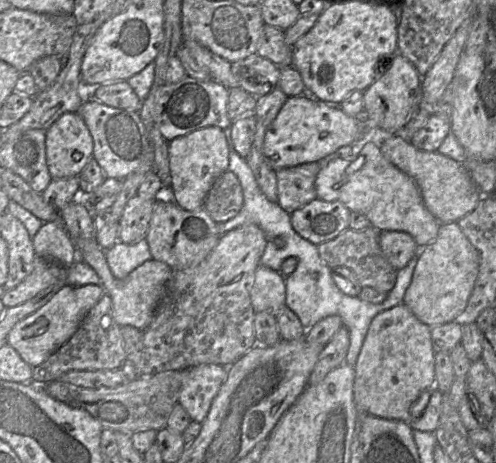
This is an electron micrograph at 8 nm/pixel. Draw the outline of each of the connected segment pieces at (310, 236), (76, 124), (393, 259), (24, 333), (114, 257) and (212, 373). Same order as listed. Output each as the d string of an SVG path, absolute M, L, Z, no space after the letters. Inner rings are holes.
M319 198L290 214L294 230L316 246L349 228L350 210L338 201Z
M76 112L60 116L46 130L46 163L52 179L78 176L93 157L93 139Z
M380 231L379 243L388 262L397 270L405 267L419 248L410 234L398 231Z
M99 285L63 286L46 304L19 321L8 333L7 344L31 367L39 366L76 332L83 317L105 293Z
M144 238L134 244L117 241L105 251L105 258L112 275L122 279L141 264L152 259L152 255Z
M200 364L184 370L178 401L191 421L202 423L208 415L212 401L228 376L228 367Z

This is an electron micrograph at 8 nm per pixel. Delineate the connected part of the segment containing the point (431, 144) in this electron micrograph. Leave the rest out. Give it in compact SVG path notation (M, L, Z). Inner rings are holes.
M432 112L424 126L410 139L410 143L419 150L437 151L450 131L450 117Z

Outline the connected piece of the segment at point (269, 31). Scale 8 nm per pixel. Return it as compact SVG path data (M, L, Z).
M264 24L256 53L278 67L292 66L292 48L285 42L285 31L279 28Z

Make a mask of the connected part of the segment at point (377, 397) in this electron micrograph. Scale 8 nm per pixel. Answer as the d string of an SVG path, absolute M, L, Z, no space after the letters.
M403 303L380 312L369 326L354 369L353 396L359 411L384 419L409 422L412 404L423 391L436 383L431 328L418 320Z

